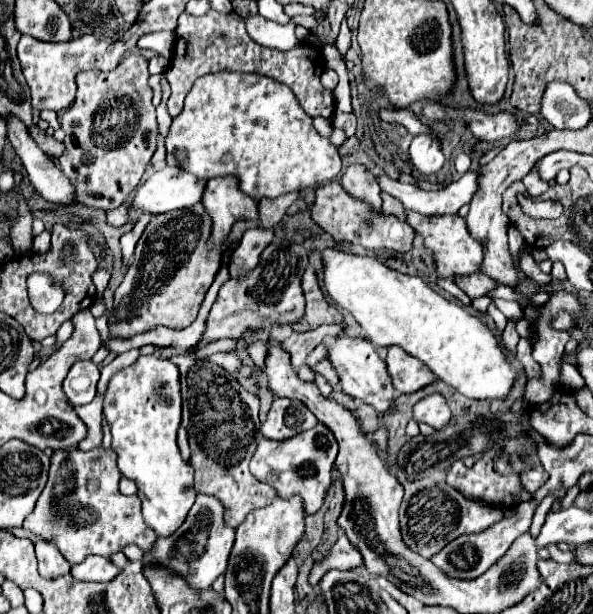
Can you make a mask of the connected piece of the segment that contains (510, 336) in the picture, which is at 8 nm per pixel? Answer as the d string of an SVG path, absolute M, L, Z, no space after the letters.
M508 319L508 325L506 325L506 329L502 331L502 343L504 343L504 347L506 347L510 353L514 353L518 341L520 341L520 335L518 335L518 331L516 331L516 321L514 321L514 319Z

